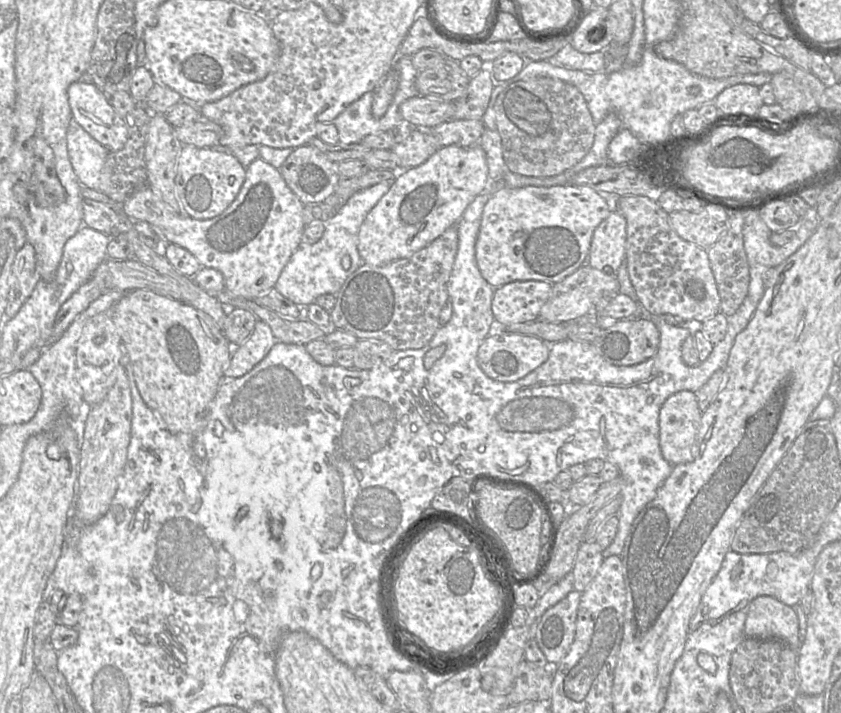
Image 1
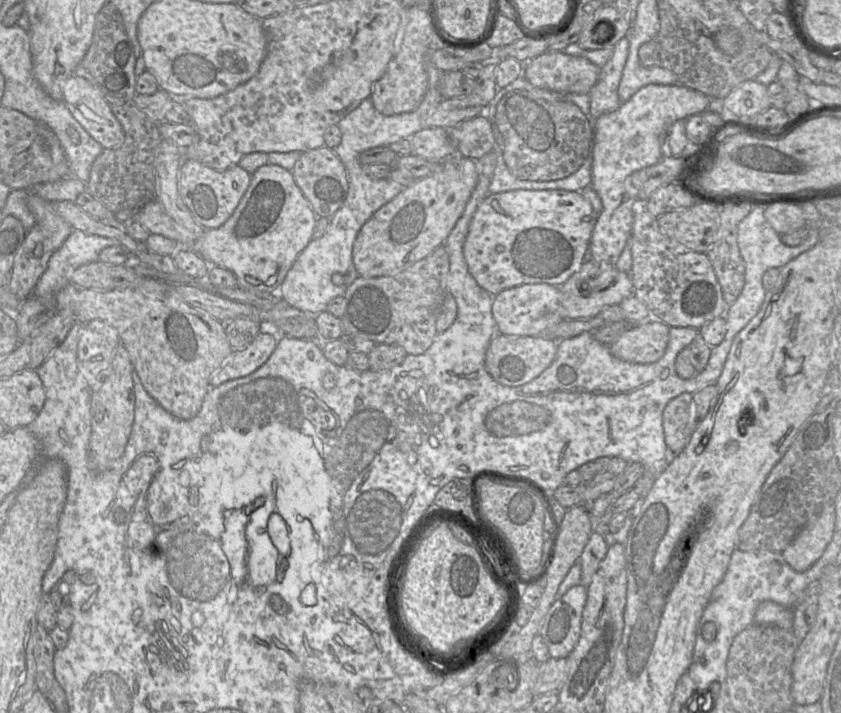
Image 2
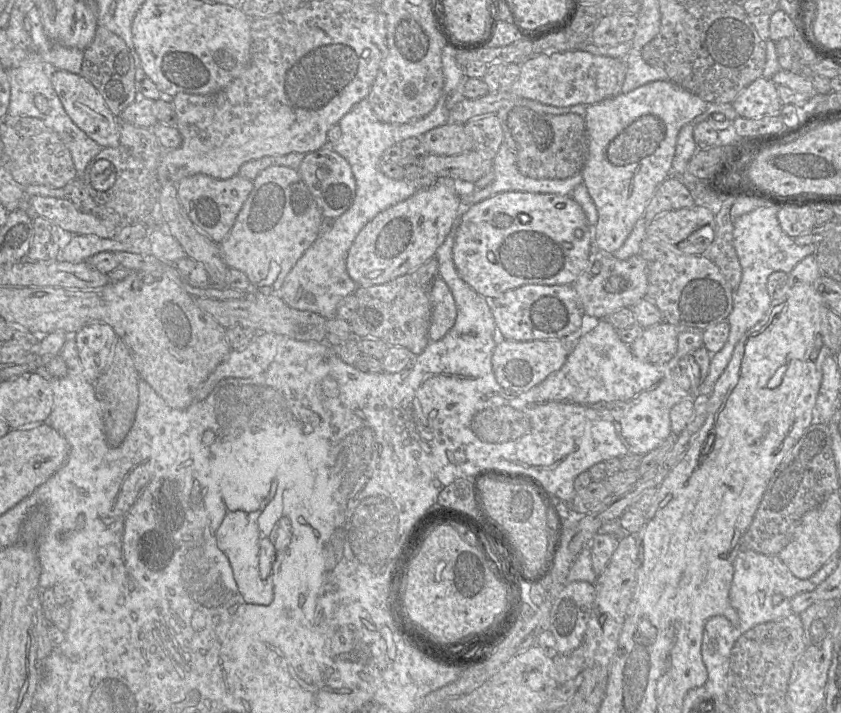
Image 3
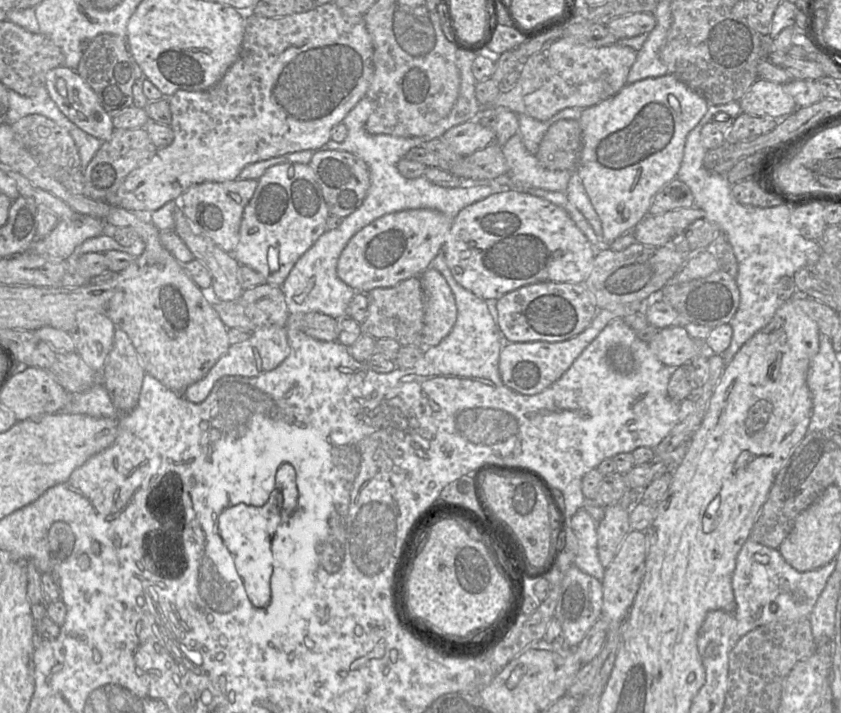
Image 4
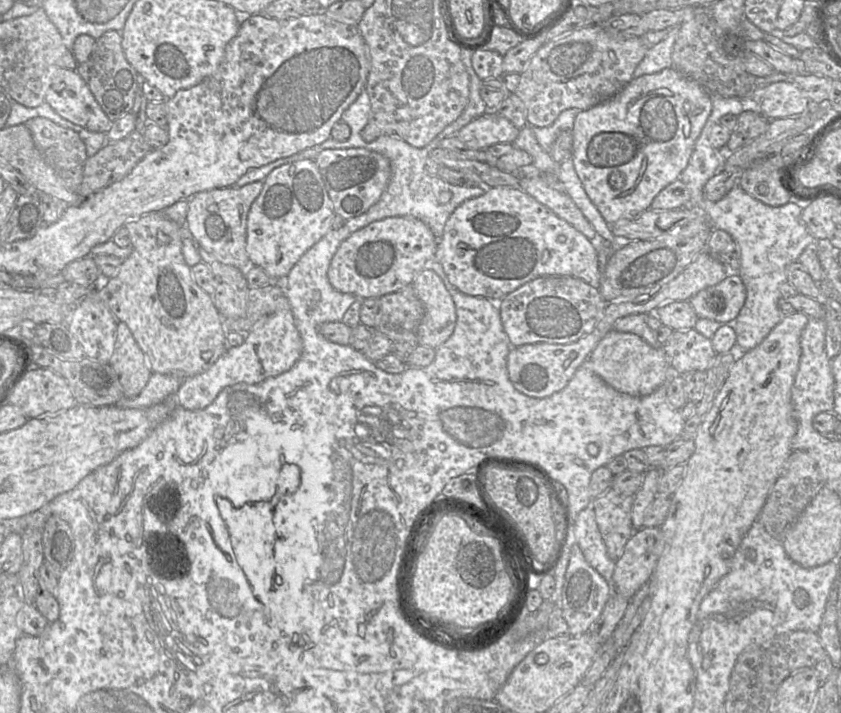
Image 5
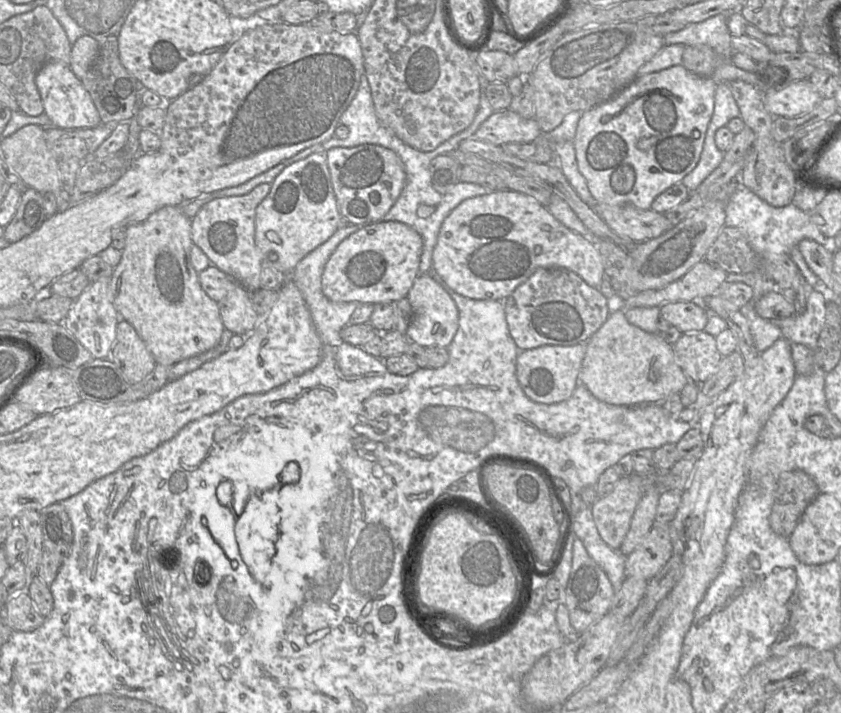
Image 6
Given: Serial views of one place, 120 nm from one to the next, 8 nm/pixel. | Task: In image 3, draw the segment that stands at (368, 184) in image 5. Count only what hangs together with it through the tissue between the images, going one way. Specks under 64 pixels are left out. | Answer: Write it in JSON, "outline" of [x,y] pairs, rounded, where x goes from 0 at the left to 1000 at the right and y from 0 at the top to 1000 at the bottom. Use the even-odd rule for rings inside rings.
{"outline":[[[390,205],[364,216],[353,237],[384,304],[400,307],[415,293],[423,272],[423,254],[413,224]]]}

